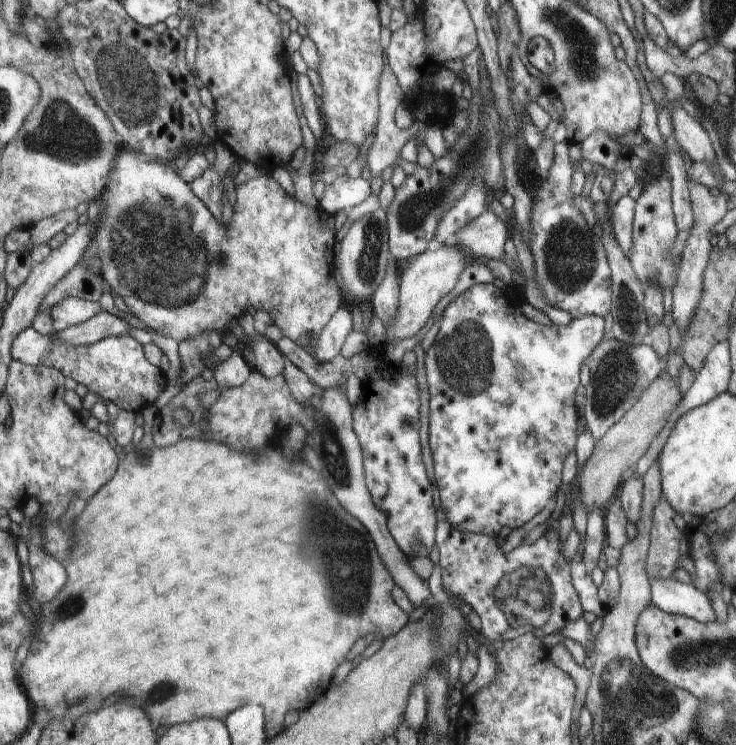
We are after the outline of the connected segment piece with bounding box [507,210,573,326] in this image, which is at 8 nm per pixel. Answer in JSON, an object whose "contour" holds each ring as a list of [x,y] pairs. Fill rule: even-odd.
{"contour":[[[513,210],[507,212],[507,222],[509,222],[509,226],[511,226],[511,234],[509,234],[509,236],[511,236],[511,242],[513,242],[513,246],[515,246],[515,256],[517,256],[519,268],[521,268],[521,272],[525,272],[525,280],[527,280],[525,300],[523,300],[523,302],[527,302],[527,304],[531,304],[533,308],[545,312],[547,318],[551,320],[551,324],[555,324],[555,326],[567,326],[567,324],[571,324],[573,318],[571,318],[571,314],[569,314],[567,310],[555,308],[555,306],[551,306],[551,304],[547,304],[547,302],[543,300],[541,288],[539,288],[537,282],[535,282],[535,268],[533,268],[531,250],[529,250],[529,246],[525,244],[523,236],[521,236],[521,234],[517,232],[517,228],[515,228],[515,212],[513,212]]]}

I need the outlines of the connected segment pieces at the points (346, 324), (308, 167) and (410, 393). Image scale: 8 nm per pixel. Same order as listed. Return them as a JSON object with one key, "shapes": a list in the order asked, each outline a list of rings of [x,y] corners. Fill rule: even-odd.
{"shapes":[[[[345,306],[329,320],[325,330],[321,332],[319,346],[315,348],[317,358],[325,362],[325,360],[333,360],[335,356],[339,356],[339,348],[343,346],[349,332],[353,332],[353,318],[351,318],[351,308]]],[[[293,70],[291,72],[291,88],[293,88],[293,96],[295,96],[295,104],[297,104],[297,114],[299,114],[299,124],[303,130],[303,146],[305,146],[305,160],[301,164],[301,168],[297,172],[291,172],[291,182],[295,188],[295,198],[301,200],[303,204],[307,204],[309,208],[321,208],[321,202],[315,200],[313,196],[313,148],[315,148],[315,136],[313,130],[307,124],[307,116],[303,110],[303,102],[301,102],[301,94],[299,94],[299,74]]],[[[401,366],[383,380],[369,382],[363,388],[353,412],[353,430],[363,452],[365,482],[373,504],[387,514],[387,528],[399,548],[407,556],[429,556],[431,546],[437,542],[437,510],[433,508],[431,484],[421,462],[419,390],[415,378],[405,374]]]]}

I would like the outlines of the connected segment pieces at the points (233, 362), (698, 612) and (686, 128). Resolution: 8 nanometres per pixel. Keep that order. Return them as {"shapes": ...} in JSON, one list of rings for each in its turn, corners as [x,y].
{"shapes":[[[[237,348],[231,358],[227,362],[223,362],[217,370],[215,370],[215,380],[221,384],[221,390],[227,392],[231,388],[241,388],[247,384],[247,380],[253,376],[255,372],[251,370],[245,354]]],[[[651,580],[651,606],[669,614],[687,616],[703,624],[717,622],[717,614],[709,596],[693,584],[681,584],[671,580]]],[[[681,106],[669,108],[673,130],[671,136],[679,144],[679,148],[693,160],[693,162],[705,162],[715,160],[715,150],[711,148],[711,142],[701,128],[701,122],[691,118]]]]}

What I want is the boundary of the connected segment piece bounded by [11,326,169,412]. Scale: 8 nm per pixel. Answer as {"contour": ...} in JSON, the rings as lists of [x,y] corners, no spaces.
{"contour":[[[35,326],[21,332],[13,342],[13,358],[31,366],[49,364],[73,378],[77,384],[87,386],[91,392],[103,396],[107,402],[117,404],[119,410],[141,412],[169,388],[167,374],[147,358],[147,346],[131,336],[113,336],[93,346],[67,346],[55,344],[51,336],[43,336]]]}

